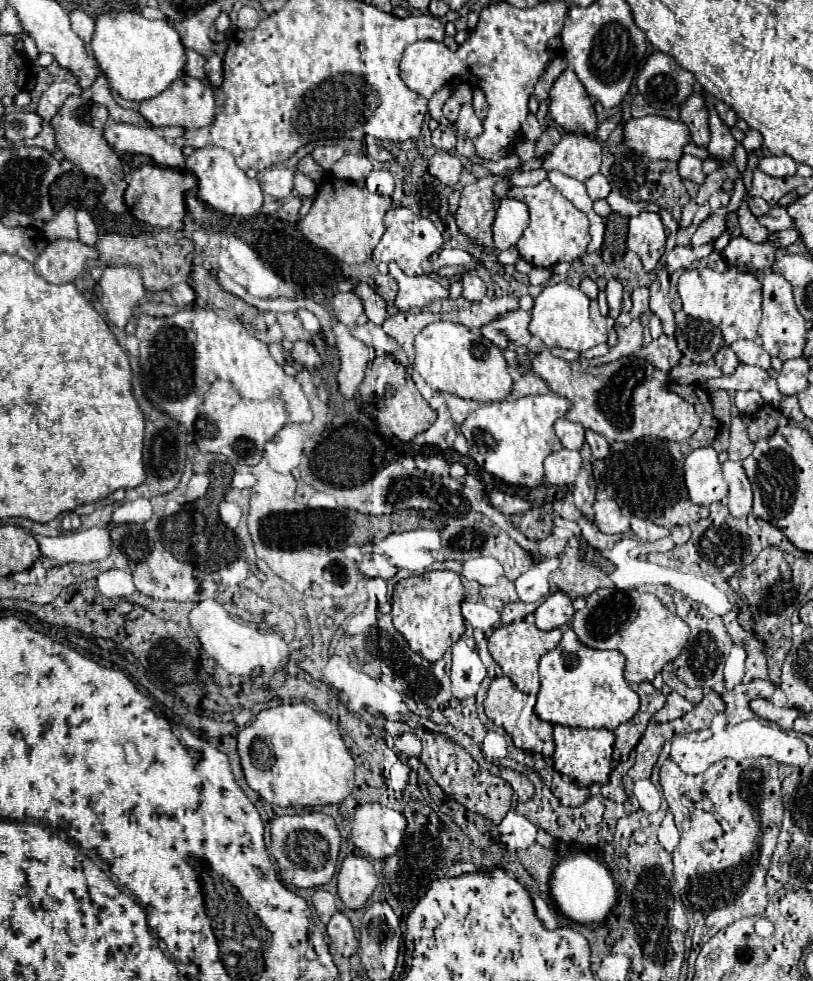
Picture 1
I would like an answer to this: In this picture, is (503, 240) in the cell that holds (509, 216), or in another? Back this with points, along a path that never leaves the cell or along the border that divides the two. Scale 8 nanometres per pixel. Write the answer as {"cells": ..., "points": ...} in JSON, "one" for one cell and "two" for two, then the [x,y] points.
{"cells":"one","points":[[507,228]]}

